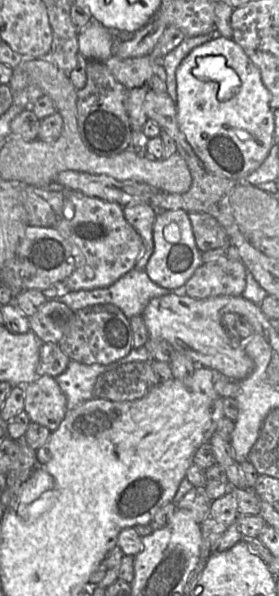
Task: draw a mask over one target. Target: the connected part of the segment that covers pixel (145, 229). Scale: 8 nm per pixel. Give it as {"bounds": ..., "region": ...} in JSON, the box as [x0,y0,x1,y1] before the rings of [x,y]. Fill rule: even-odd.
{"bounds":[124,203,158,270],"region":[[[141,203],[124,207],[124,217],[137,231],[144,244],[144,253],[139,257],[133,269],[144,270],[154,250],[153,224],[158,213],[150,203]]]}

